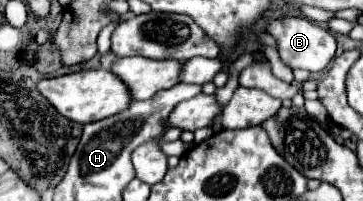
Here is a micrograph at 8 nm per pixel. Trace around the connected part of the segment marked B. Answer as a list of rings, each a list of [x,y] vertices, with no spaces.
[[[283,17],[283,19],[277,19],[277,21],[271,21],[269,25],[269,35],[273,35],[277,41],[279,41],[279,55],[281,59],[293,67],[293,69],[307,69],[311,73],[317,73],[317,71],[323,71],[329,61],[333,59],[335,55],[335,49],[337,49],[337,41],[333,37],[333,33],[305,17]]]

